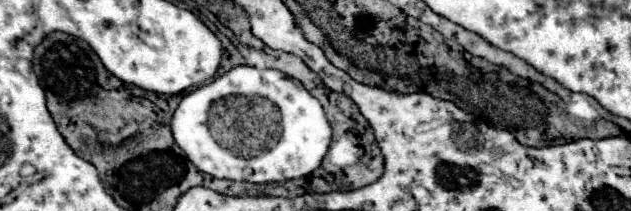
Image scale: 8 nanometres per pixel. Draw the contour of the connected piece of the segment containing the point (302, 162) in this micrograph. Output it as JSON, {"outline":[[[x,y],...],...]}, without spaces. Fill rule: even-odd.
{"outline":[[[235,66],[213,82],[185,94],[173,114],[171,128],[175,142],[201,172],[215,178],[245,180],[255,184],[283,182],[311,174],[321,164],[331,142],[331,124],[321,102],[311,96],[299,80],[285,76],[279,70],[259,70],[253,66]],[[225,96],[259,96],[269,102],[251,102],[251,98],[239,102]],[[217,100],[221,104],[229,100],[225,114],[215,116],[213,102]],[[271,133],[275,133],[272,136],[275,146],[271,146]],[[223,146],[229,150],[223,150]]]}

